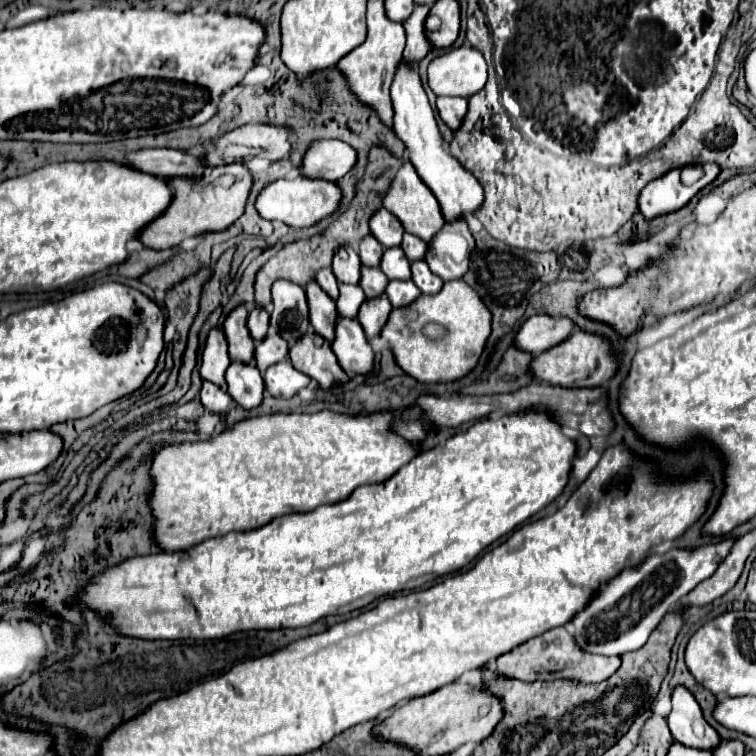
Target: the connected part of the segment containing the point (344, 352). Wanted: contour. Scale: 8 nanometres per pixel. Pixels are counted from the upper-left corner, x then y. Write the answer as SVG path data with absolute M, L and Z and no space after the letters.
M338 316L332 340L332 352L348 376L368 374L374 364L374 352L364 338L364 330L356 318Z

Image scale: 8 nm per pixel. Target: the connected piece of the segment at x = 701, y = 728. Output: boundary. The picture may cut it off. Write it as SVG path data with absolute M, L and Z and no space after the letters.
M676 686L672 692L672 712L668 714L668 726L674 740L688 744L690 748L712 750L720 742L718 732L704 720L700 704L684 686Z

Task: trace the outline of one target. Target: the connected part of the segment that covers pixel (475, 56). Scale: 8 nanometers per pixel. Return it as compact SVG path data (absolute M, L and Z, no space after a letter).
M460 46L438 56L428 66L428 86L436 96L470 98L486 84L486 62L480 52Z

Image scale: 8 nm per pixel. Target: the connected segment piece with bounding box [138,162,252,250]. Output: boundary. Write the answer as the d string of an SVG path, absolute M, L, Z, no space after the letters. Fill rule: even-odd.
M236 162L236 164L216 166L210 172L206 172L206 184L208 184L206 192L194 192L190 178L172 176L172 178L166 178L166 182L168 182L168 186L174 192L170 206L156 220L146 224L140 230L140 234L138 234L138 240L144 246L152 248L152 250L168 250L168 248L178 246L184 238L198 236L202 232L216 232L216 230L228 228L234 220L240 218L240 214L242 214L242 210L246 206L246 200L248 200L248 194L250 194L250 186L252 186L252 176L240 162ZM222 174L234 176L234 184L230 188L210 186L210 182L216 180L218 176L222 176Z

